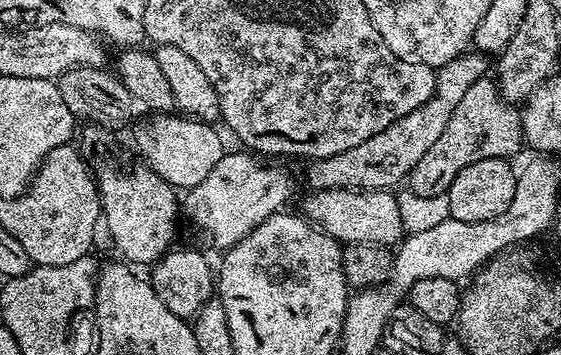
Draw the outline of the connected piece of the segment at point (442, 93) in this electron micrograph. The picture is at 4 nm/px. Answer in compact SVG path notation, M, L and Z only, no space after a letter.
M467 51L456 59L444 63L435 72L436 87L434 94L416 111L408 111L396 123L384 127L380 135L372 135L372 139L364 139L360 147L352 147L348 151L326 158L315 158L308 169L308 186L311 190L319 189L384 189L393 190L393 185L401 186L409 178L411 171L424 159L424 155L432 148L432 143L444 135L444 127L448 127L448 119L452 119L452 111L460 99L464 99L464 91L472 87L472 83L483 80L487 76L487 54L481 51Z

